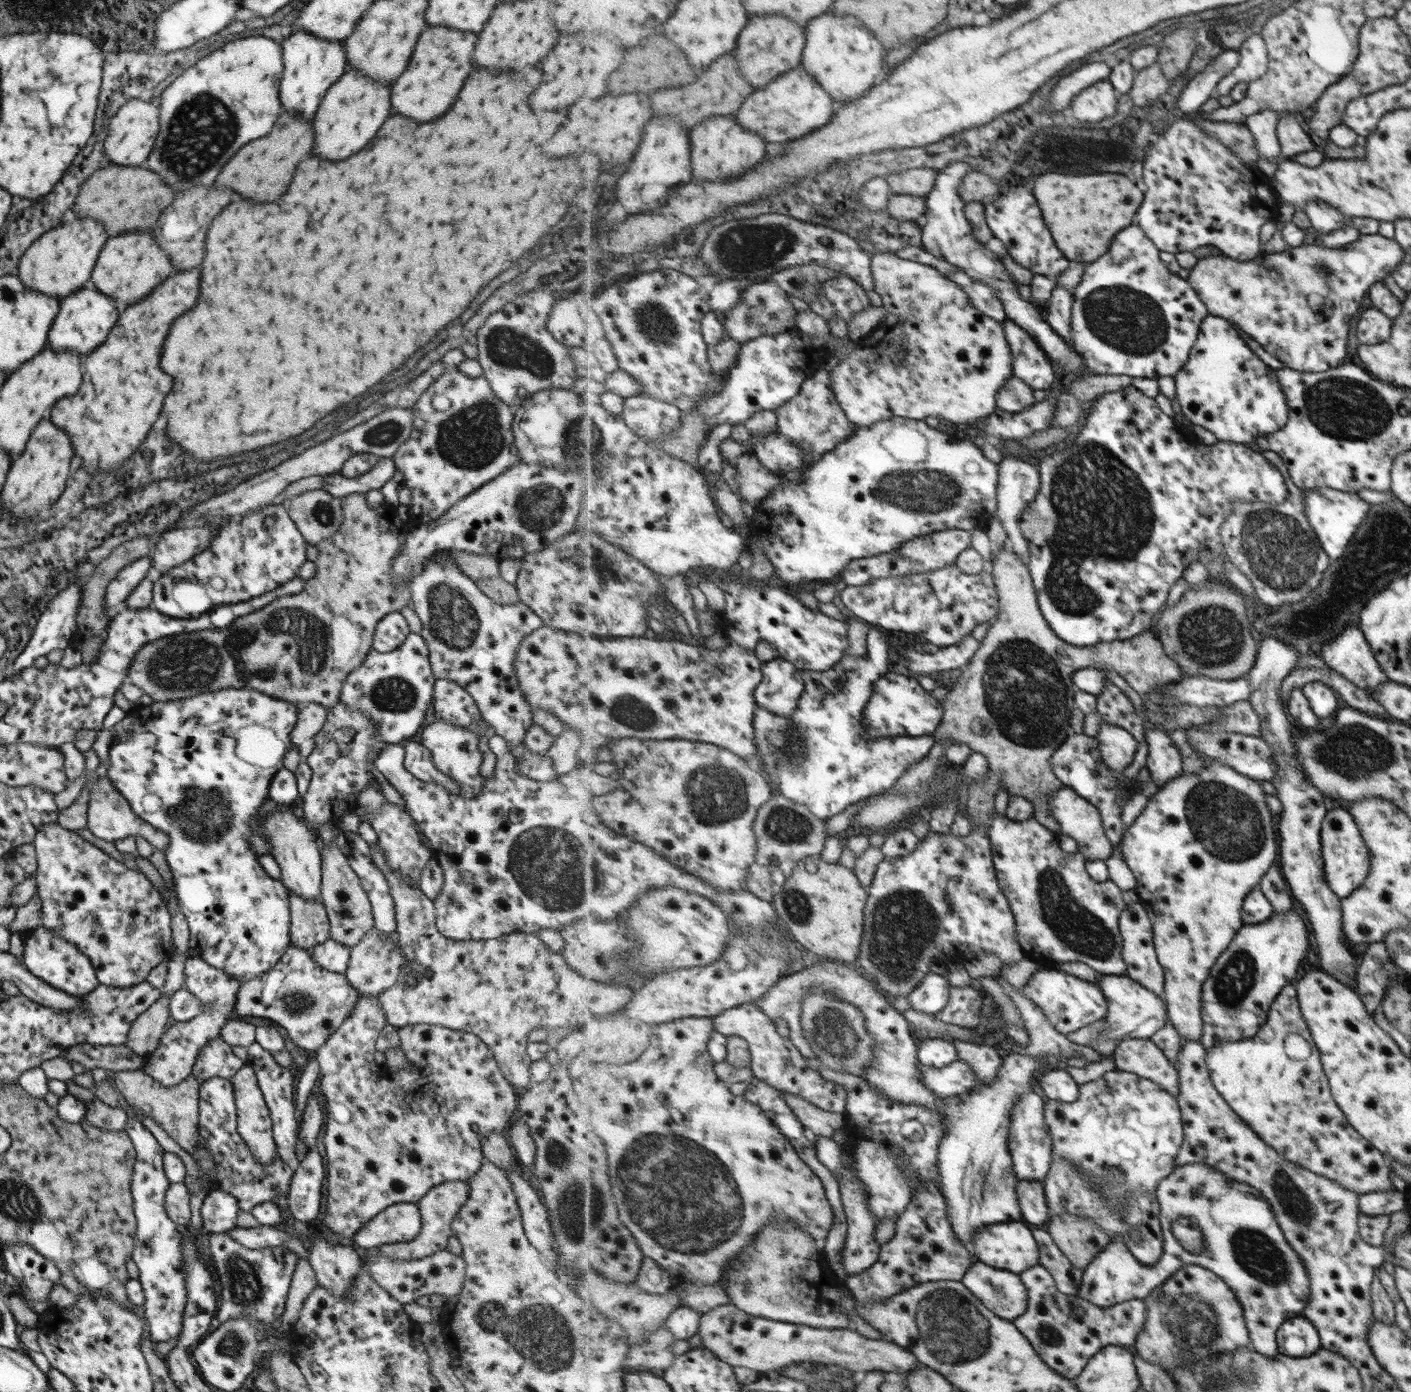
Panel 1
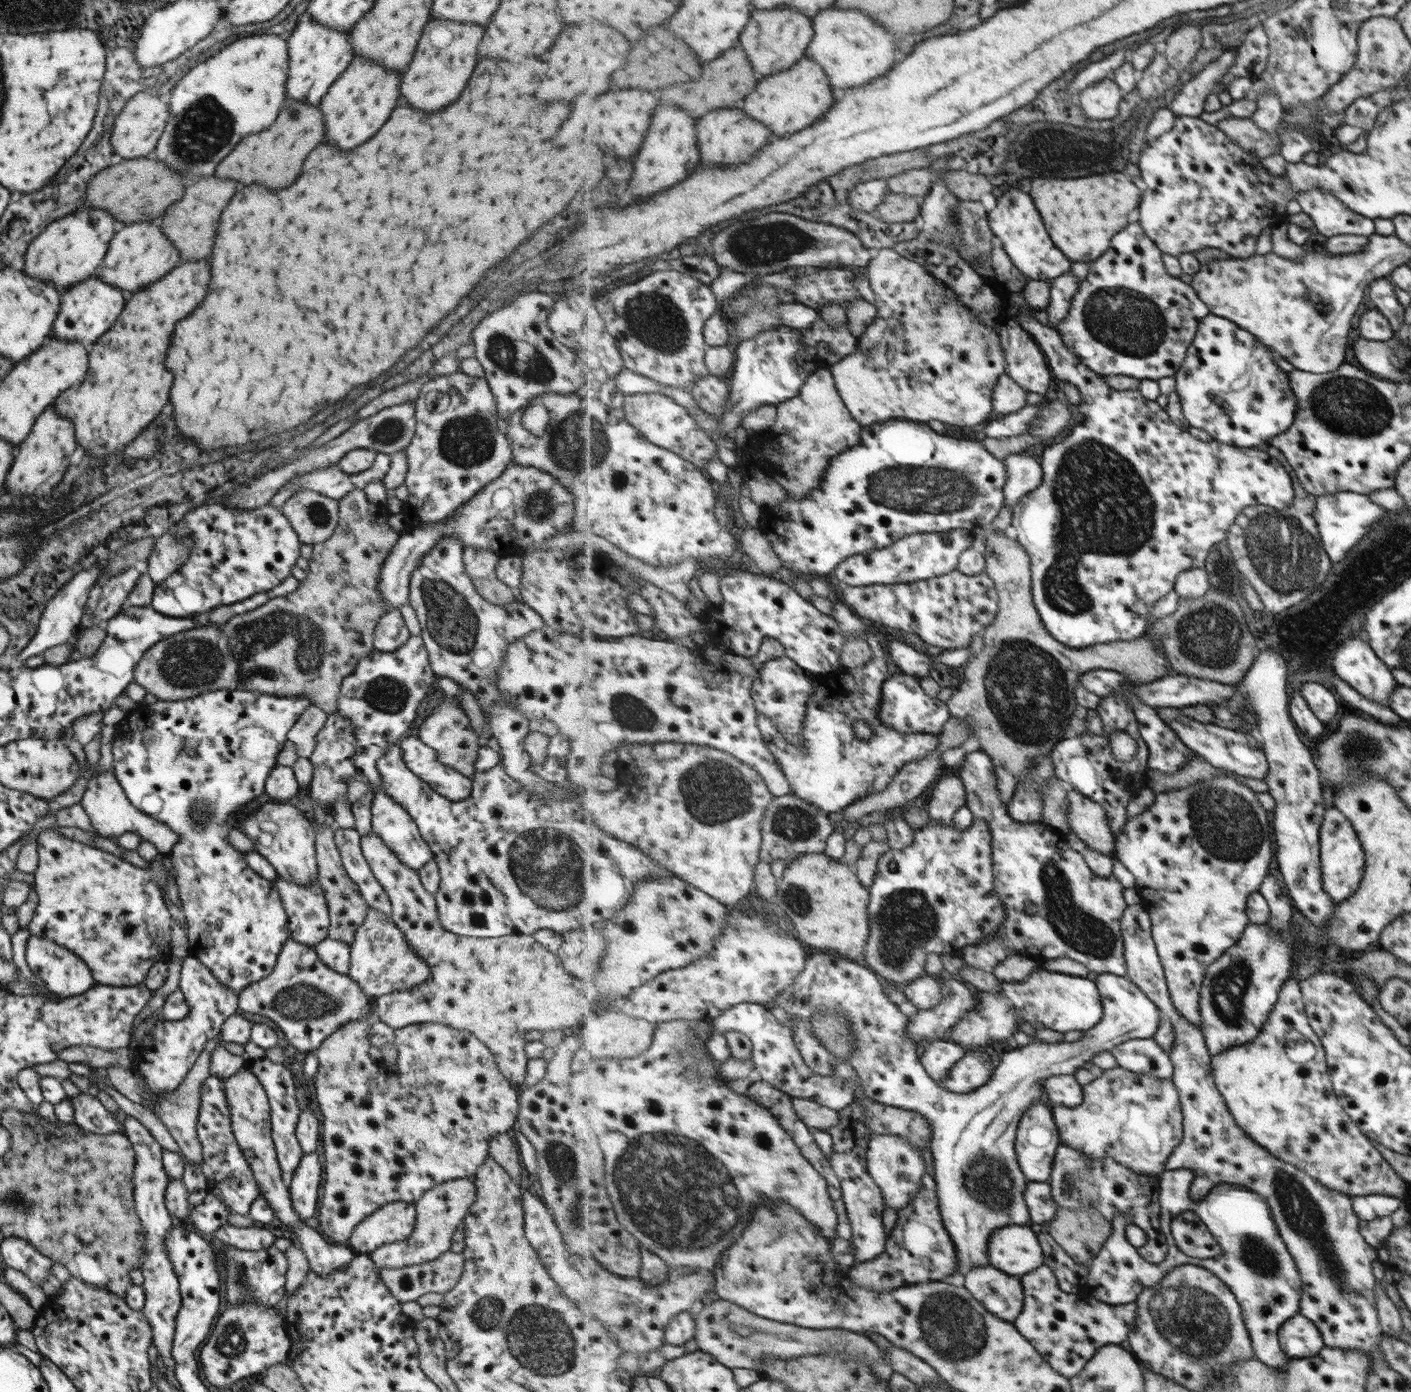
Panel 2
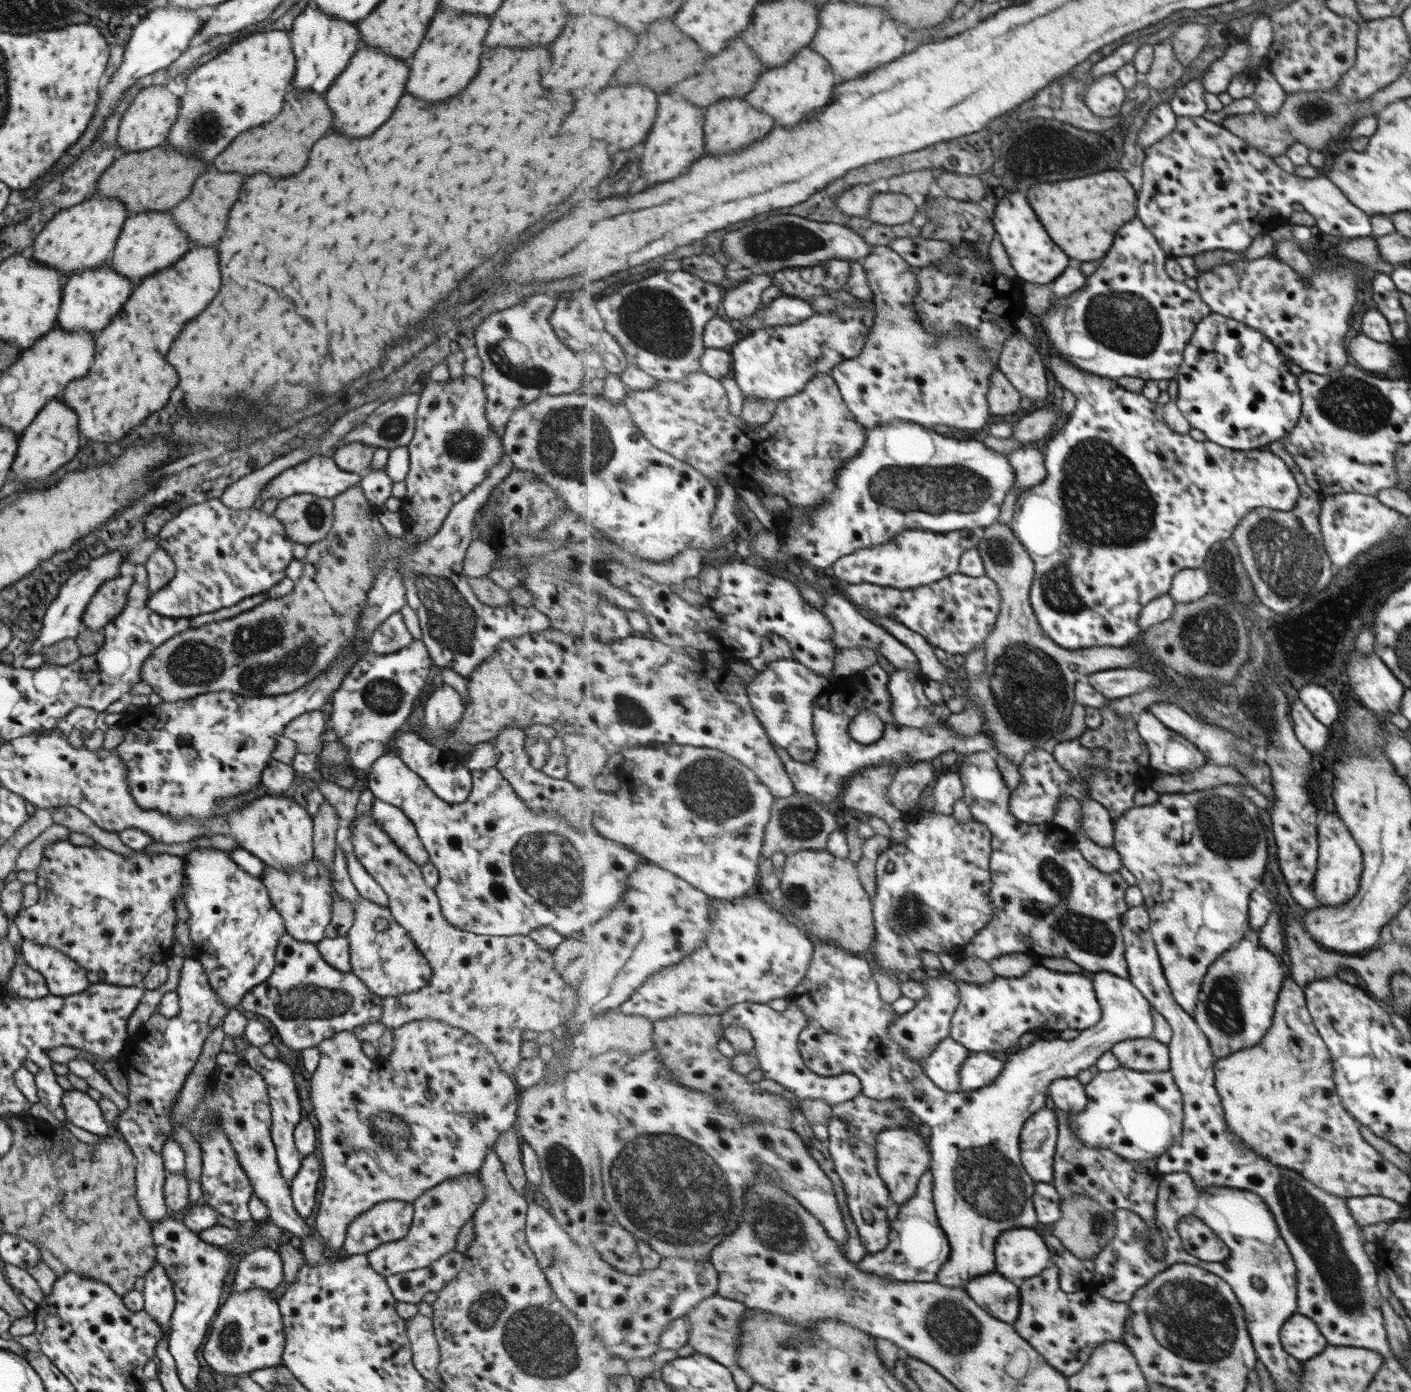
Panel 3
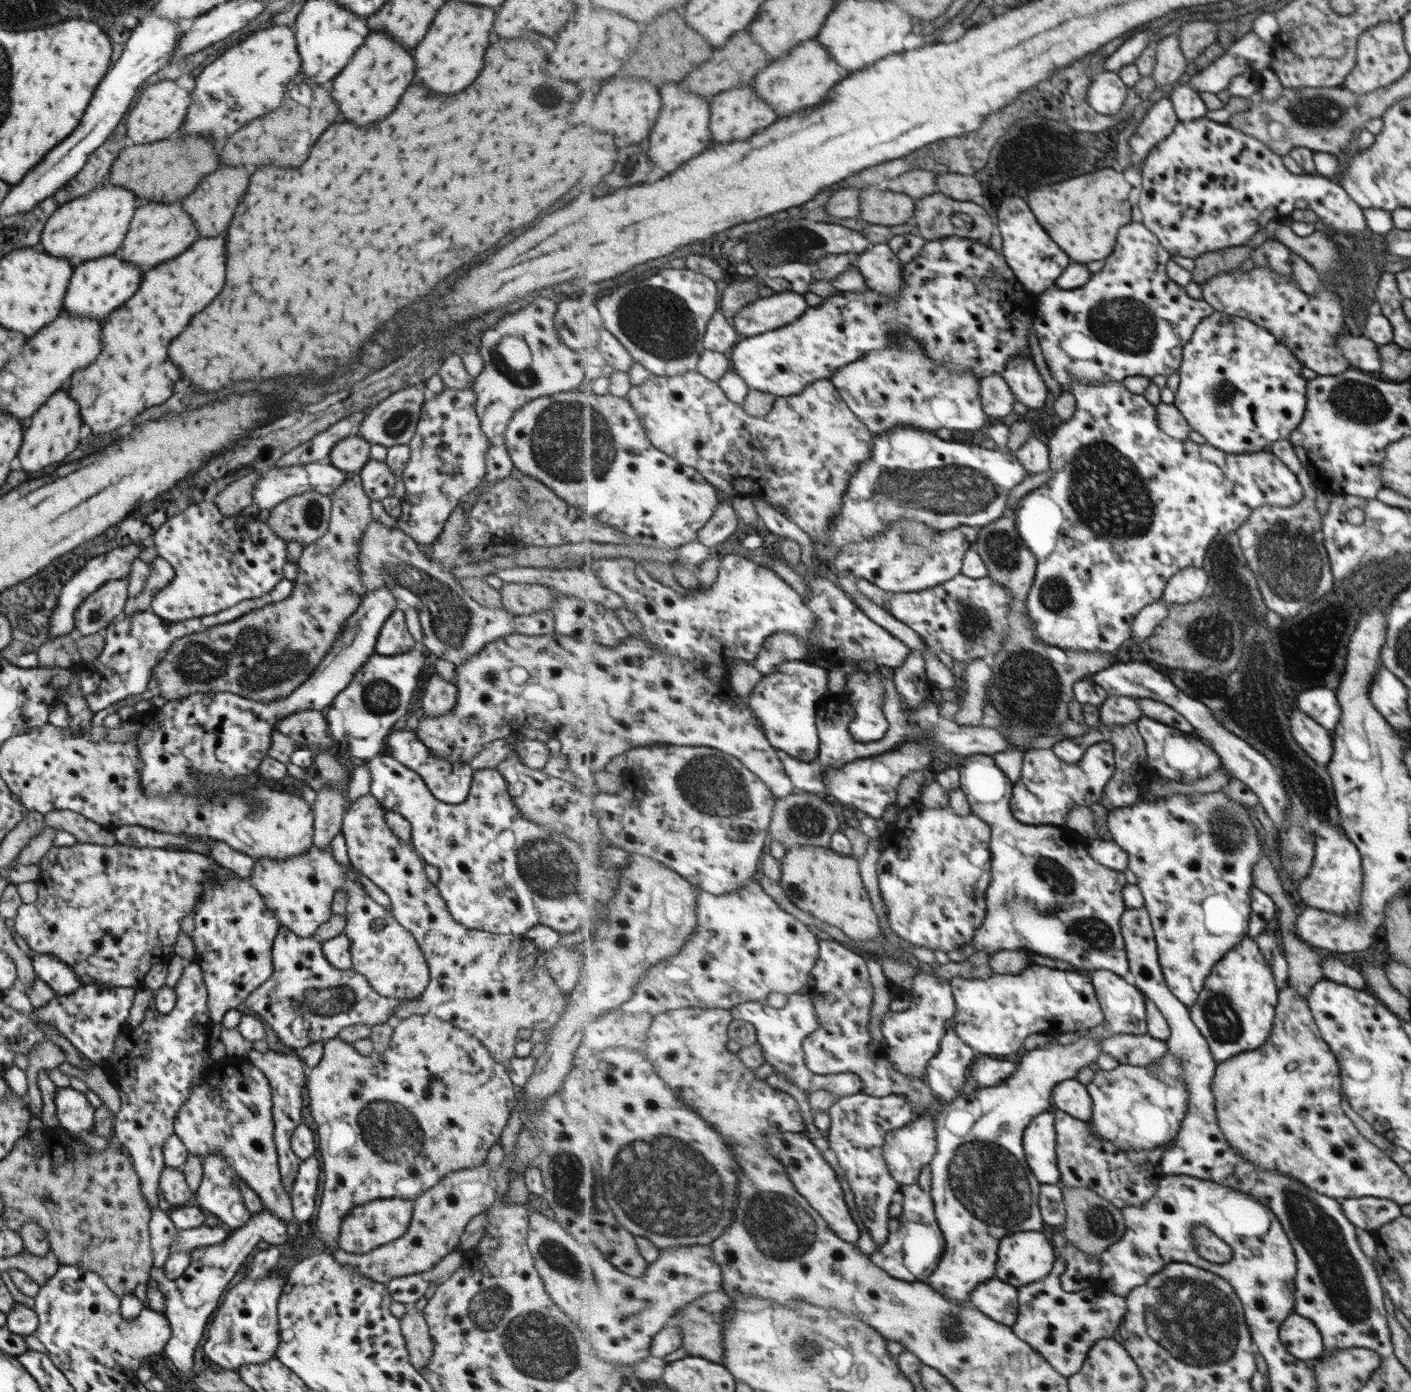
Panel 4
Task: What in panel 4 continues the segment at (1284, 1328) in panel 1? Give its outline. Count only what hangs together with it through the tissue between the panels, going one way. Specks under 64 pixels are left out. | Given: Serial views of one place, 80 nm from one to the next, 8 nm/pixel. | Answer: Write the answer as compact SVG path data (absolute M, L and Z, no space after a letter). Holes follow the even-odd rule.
M1293 1314L1287 1317L1281 1323L1278 1335L1281 1336L1287 1352L1308 1363L1318 1359L1323 1351L1323 1340L1318 1327L1301 1315Z

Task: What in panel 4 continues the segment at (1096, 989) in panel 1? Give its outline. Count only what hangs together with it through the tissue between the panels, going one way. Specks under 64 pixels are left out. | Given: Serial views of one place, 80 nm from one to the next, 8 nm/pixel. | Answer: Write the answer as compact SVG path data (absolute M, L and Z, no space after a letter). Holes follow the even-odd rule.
M1027 966L1021 974L993 973L987 979L951 978L952 991L956 1000L954 1017L958 1035L975 1051L998 1058L1019 1054L1024 1048L1028 1036L1042 1033L1052 1039L1066 1032L1084 1033L1093 1029L1105 1020L1092 978L1079 972L1047 972L1043 966Z

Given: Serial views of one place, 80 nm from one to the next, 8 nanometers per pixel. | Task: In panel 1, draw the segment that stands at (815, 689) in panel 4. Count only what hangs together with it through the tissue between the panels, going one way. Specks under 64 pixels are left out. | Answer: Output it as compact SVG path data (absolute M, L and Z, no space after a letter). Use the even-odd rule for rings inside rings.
M777 658L765 662L762 671L763 680L754 692L758 706L791 718L806 689L800 669L788 660Z

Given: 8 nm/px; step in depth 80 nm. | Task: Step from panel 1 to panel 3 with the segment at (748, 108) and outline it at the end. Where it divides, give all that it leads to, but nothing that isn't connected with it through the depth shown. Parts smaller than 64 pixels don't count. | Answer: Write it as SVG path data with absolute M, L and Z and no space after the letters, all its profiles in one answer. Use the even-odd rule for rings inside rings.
M811 46L801 50L793 60L786 65L772 69L766 68L758 78L756 87L746 96L746 99L763 114L771 115L776 124L795 126L799 120L805 121L807 116L814 115L819 110L831 104L831 96L839 85L830 62Z

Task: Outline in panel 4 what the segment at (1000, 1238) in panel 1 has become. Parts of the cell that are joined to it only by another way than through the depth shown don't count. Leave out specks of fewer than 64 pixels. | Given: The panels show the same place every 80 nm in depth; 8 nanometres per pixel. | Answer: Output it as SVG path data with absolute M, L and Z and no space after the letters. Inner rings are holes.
M1039 1231L1015 1232L1007 1235L998 1250L998 1278L1003 1282L1021 1289L1023 1286L1031 1285L1037 1281L1047 1279L1054 1270L1054 1264L1057 1260L1057 1254L1049 1236L1045 1238L1045 1234Z

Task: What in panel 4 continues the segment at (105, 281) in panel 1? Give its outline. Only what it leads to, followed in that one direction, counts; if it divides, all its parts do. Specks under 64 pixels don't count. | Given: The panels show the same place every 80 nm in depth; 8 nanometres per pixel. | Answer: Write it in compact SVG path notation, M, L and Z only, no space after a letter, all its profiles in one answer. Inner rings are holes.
M149 201L143 205L137 205L125 233L125 238L115 255L138 266L143 274L149 268L157 266L170 258L175 258L197 238L199 236L194 222L183 210L181 201L177 203Z

